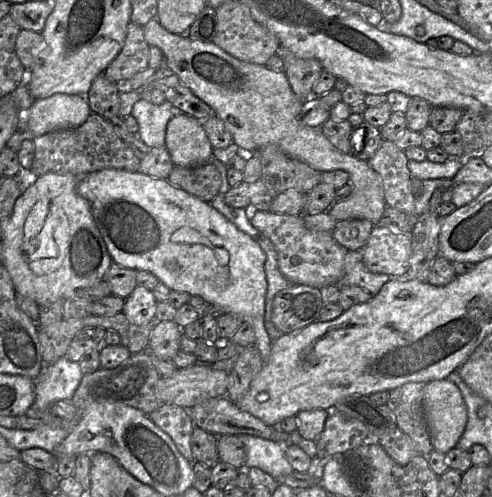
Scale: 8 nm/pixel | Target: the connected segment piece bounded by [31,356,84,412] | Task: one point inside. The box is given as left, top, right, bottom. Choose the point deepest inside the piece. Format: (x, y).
(58, 381)

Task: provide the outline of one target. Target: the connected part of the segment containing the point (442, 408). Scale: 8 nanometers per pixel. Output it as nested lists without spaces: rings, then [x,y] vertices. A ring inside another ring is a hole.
[[[434,380],[423,389],[423,409],[434,450],[443,454],[456,447],[467,424],[467,407],[450,380]]]

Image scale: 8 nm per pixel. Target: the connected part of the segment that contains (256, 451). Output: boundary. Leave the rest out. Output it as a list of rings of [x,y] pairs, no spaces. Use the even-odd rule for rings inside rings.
[[[241,434],[240,439],[246,452],[246,469],[259,468],[275,479],[294,470],[287,460],[284,445],[249,434]]]

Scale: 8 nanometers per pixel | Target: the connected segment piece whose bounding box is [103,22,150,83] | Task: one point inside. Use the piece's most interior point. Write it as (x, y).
(133, 57)

